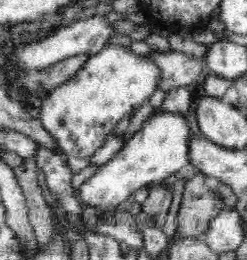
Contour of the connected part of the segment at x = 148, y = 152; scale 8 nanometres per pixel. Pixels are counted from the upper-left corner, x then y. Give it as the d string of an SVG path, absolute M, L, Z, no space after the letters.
M162 111L153 114L112 160L81 185L79 199L86 207L114 211L136 190L160 184L165 178L191 164L192 140L193 134L186 124L184 113Z

